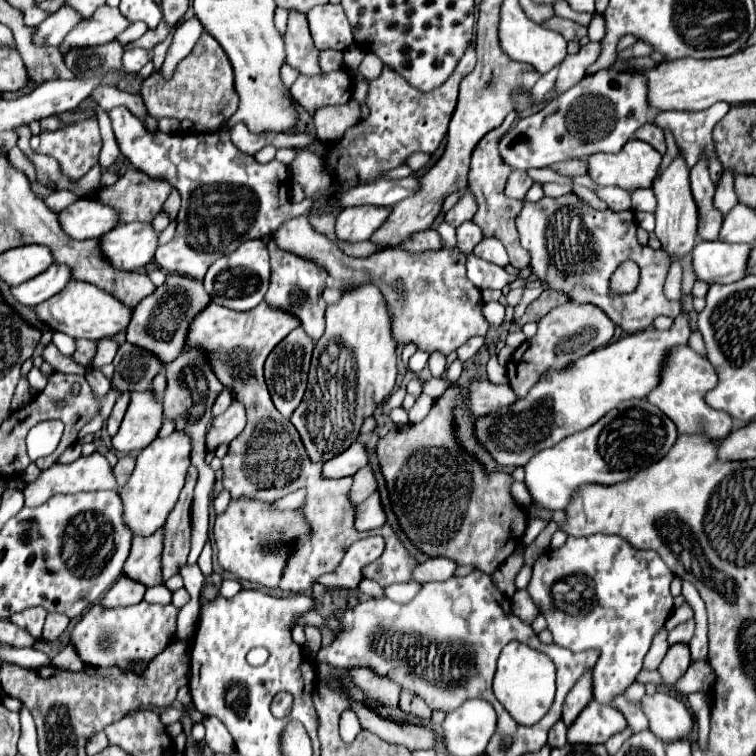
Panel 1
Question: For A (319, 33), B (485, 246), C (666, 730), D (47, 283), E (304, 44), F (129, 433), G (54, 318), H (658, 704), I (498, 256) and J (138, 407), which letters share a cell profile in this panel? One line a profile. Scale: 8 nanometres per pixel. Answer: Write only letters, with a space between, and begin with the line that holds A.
A
B I
C H
D
E
F J
G

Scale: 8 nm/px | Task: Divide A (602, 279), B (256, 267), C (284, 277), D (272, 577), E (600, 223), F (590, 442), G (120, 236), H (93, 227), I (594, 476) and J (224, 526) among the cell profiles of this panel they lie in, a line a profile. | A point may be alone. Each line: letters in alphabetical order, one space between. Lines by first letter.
A E
B
C
D J
F I
G
H

